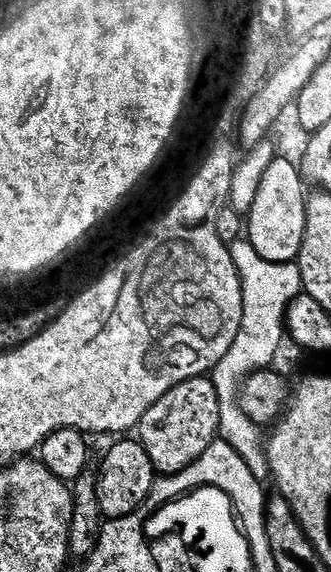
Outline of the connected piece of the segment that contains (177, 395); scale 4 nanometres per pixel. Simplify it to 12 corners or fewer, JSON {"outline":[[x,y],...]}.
{"outline":[[208,377],[167,392],[139,441],[158,475],[183,472],[219,438]]}

